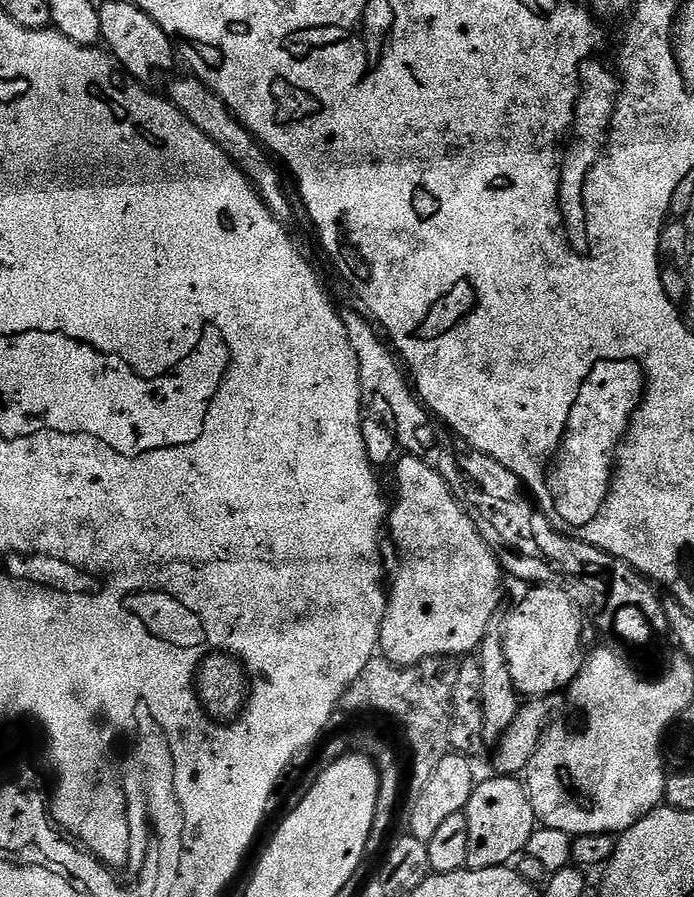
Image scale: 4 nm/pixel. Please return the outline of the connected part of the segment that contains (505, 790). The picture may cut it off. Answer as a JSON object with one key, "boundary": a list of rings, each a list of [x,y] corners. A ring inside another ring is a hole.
{"boundary":[[[489,776],[489,780],[481,784],[479,781],[473,787],[470,802],[463,811],[466,822],[470,822],[468,868],[503,868],[511,865],[527,849],[538,827],[527,787],[511,776]]]}

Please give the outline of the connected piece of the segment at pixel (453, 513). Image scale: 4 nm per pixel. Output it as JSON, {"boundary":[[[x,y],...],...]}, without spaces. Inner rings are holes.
{"boundary":[[[407,454],[401,455],[395,466],[396,505],[393,508],[391,505],[386,524],[390,532],[392,528],[391,543],[400,560],[400,569],[387,593],[388,609],[380,627],[379,651],[383,659],[400,668],[411,668],[413,664],[433,658],[467,657],[479,649],[500,608],[502,569],[497,553],[475,529],[474,522],[467,517],[466,510],[462,510],[438,470]]]}

